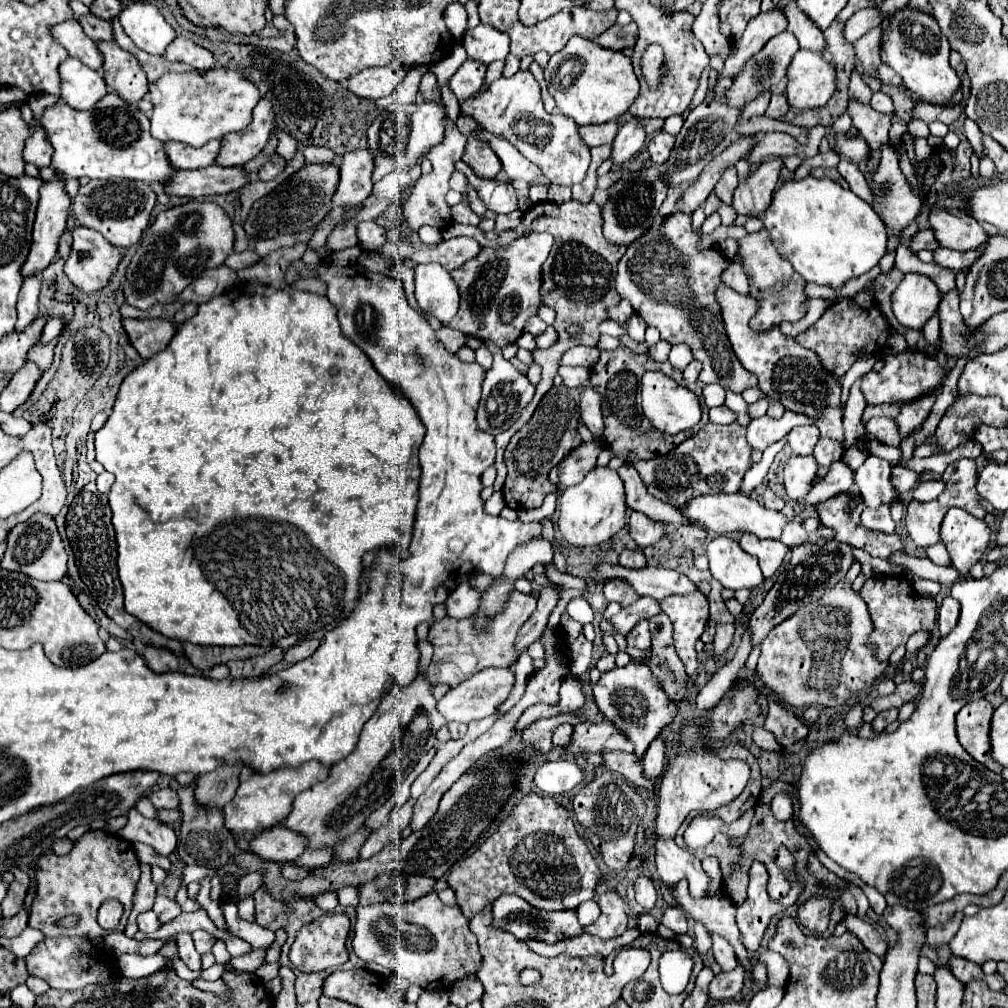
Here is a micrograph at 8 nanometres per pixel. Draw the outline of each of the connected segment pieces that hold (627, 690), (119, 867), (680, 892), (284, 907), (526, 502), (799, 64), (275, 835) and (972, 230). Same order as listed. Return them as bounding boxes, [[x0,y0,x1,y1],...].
[[594,662,678,756],[30,830,140,940],[674,880,750,970],[254,888,324,968],[504,386,582,510],[786,50,836,110],[250,826,306,862],[930,208,988,252]]

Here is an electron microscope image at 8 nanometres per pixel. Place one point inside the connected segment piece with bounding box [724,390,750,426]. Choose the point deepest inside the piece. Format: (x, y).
(734, 401)

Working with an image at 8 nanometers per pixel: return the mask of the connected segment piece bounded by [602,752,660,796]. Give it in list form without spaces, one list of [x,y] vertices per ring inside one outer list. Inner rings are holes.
[[[602,752],[602,756],[604,756],[606,770],[620,772],[630,782],[634,782],[636,786],[644,788],[650,796],[656,794],[656,784],[660,782],[660,778],[648,780],[644,776],[644,772],[642,772],[642,760],[638,762],[638,756],[634,752]]]

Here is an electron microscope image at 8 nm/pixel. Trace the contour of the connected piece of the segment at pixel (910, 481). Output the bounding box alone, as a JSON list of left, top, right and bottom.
[892,466,918,494]

